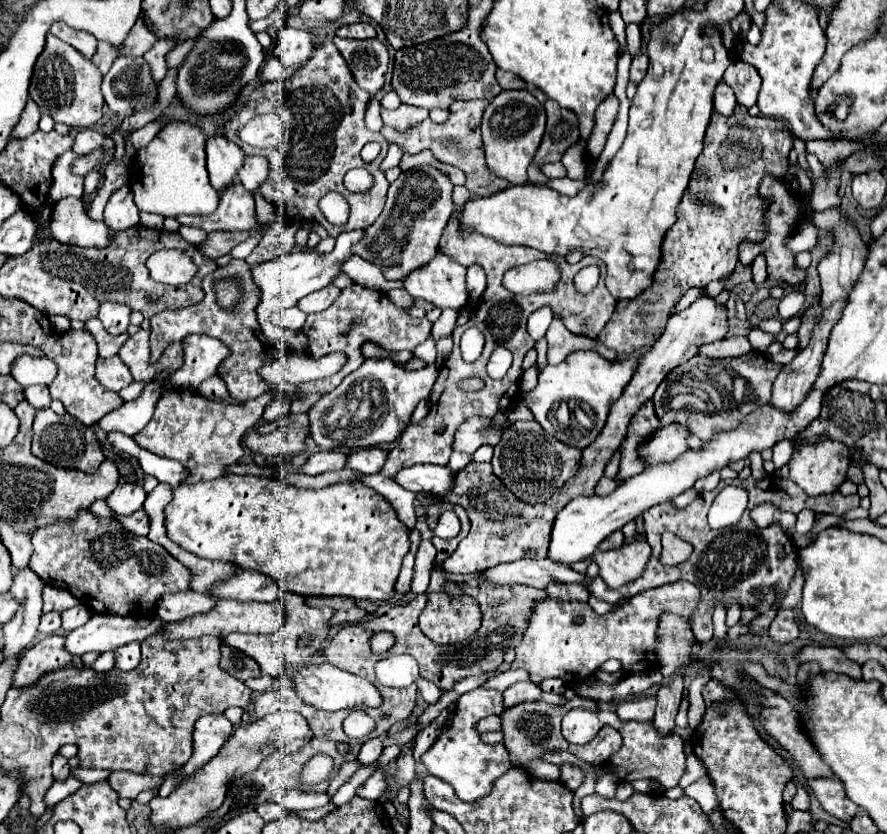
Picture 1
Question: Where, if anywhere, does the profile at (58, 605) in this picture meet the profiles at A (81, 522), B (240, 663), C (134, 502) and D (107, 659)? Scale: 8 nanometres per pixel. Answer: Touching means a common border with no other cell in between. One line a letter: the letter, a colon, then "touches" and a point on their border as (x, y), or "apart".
A: touches (66, 589)
B: apart
C: apart
D: apart

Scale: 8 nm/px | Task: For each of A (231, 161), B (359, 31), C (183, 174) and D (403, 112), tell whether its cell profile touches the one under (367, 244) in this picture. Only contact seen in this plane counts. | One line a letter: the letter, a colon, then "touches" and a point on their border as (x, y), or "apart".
A: apart
B: apart
C: apart
D: apart

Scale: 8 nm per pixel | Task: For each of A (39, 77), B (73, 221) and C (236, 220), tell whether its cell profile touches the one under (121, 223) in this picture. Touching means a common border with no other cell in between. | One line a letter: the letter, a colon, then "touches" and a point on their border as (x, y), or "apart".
A: apart
B: touches (107, 225)
C: apart

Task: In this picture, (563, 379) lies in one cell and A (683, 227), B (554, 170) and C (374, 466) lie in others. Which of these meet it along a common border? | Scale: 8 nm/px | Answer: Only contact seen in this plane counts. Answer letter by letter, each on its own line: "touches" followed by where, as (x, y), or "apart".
A: touches (628, 358)
B: apart
C: apart

